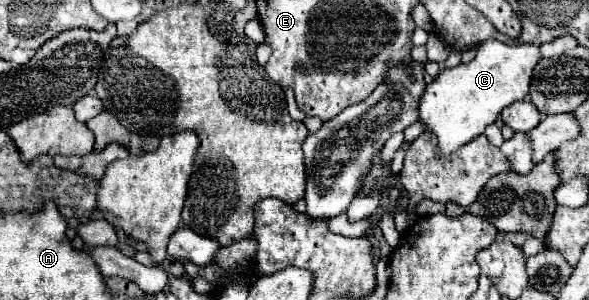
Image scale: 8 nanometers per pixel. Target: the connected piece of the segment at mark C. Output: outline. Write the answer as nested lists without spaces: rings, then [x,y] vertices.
[[[489,38],[487,42],[481,42],[477,56],[469,64],[441,70],[437,80],[427,84],[419,104],[419,120],[437,136],[439,154],[447,156],[455,152],[461,144],[483,134],[503,108],[523,100],[529,94],[531,74],[539,58],[539,44],[507,46]]]

